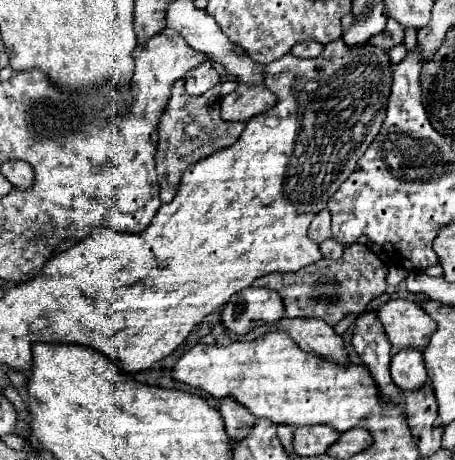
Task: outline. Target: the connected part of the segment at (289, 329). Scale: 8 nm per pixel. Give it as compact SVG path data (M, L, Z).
M280 319L274 321L272 325L254 327L250 333L246 333L246 337L256 339L270 331L288 333L300 347L304 347L304 351L316 351L320 355L330 357L330 361L336 363L348 361L342 337L322 319Z

